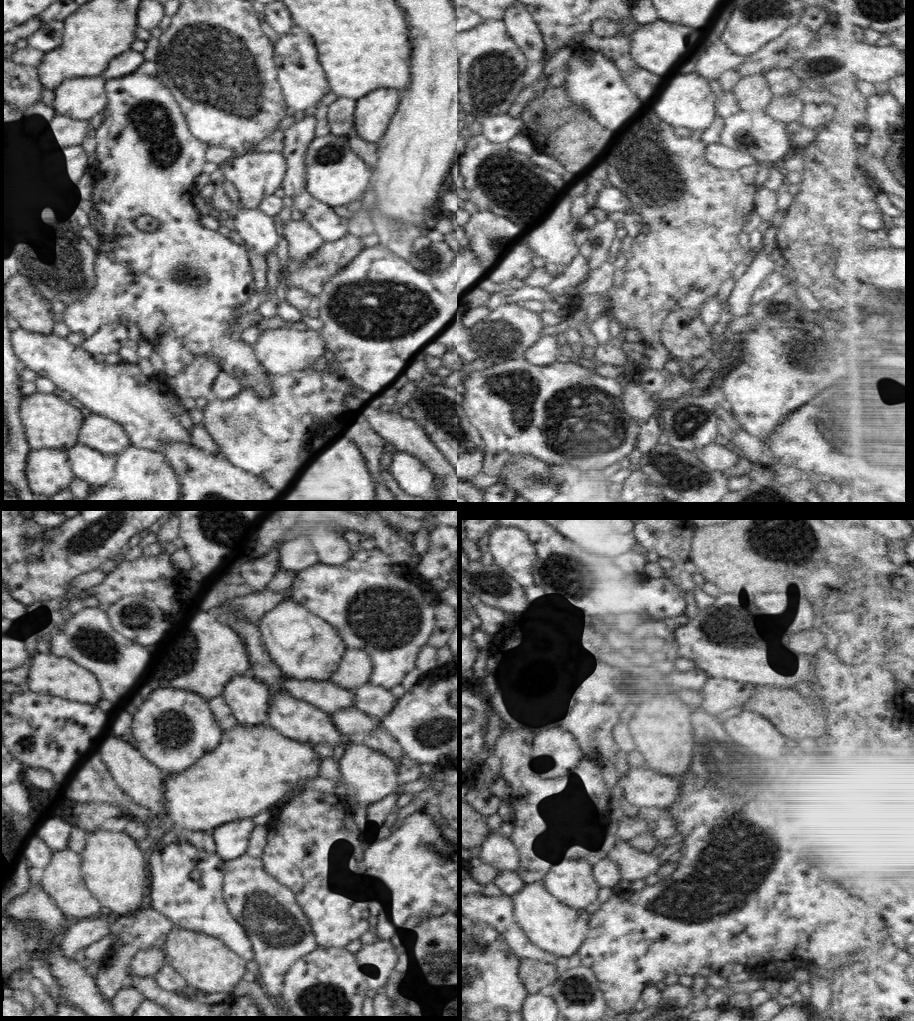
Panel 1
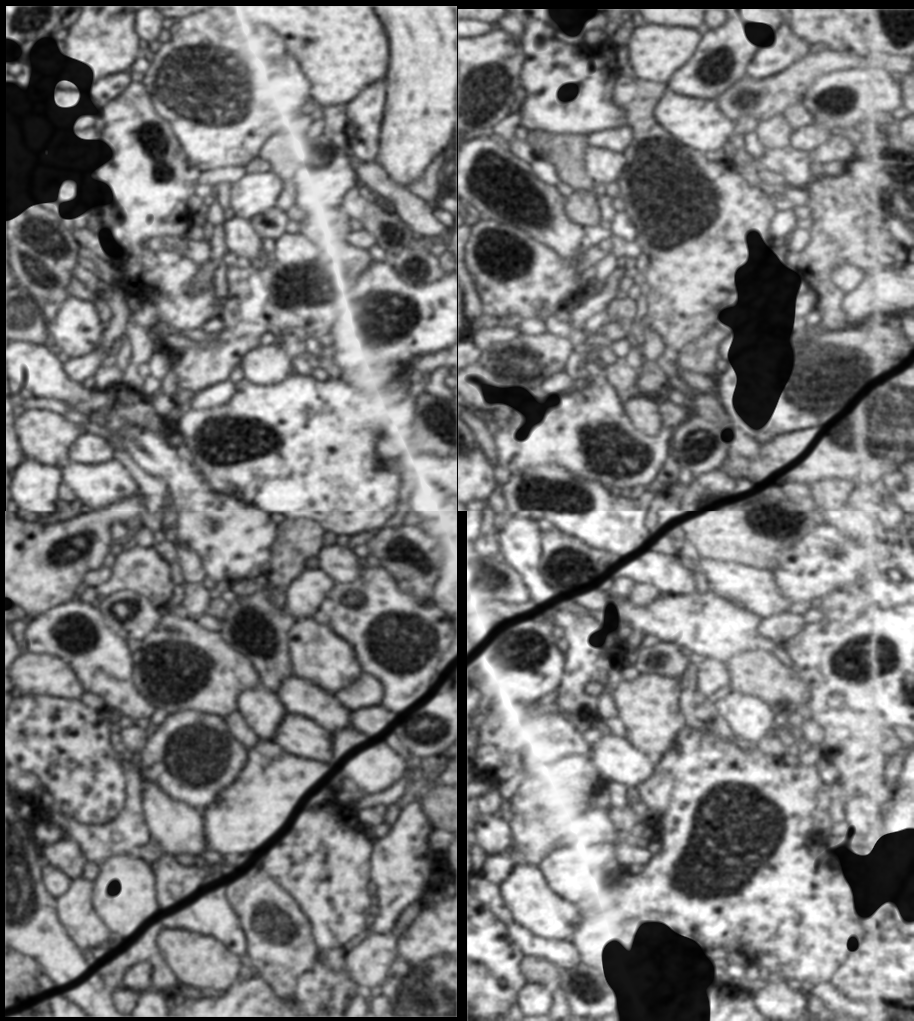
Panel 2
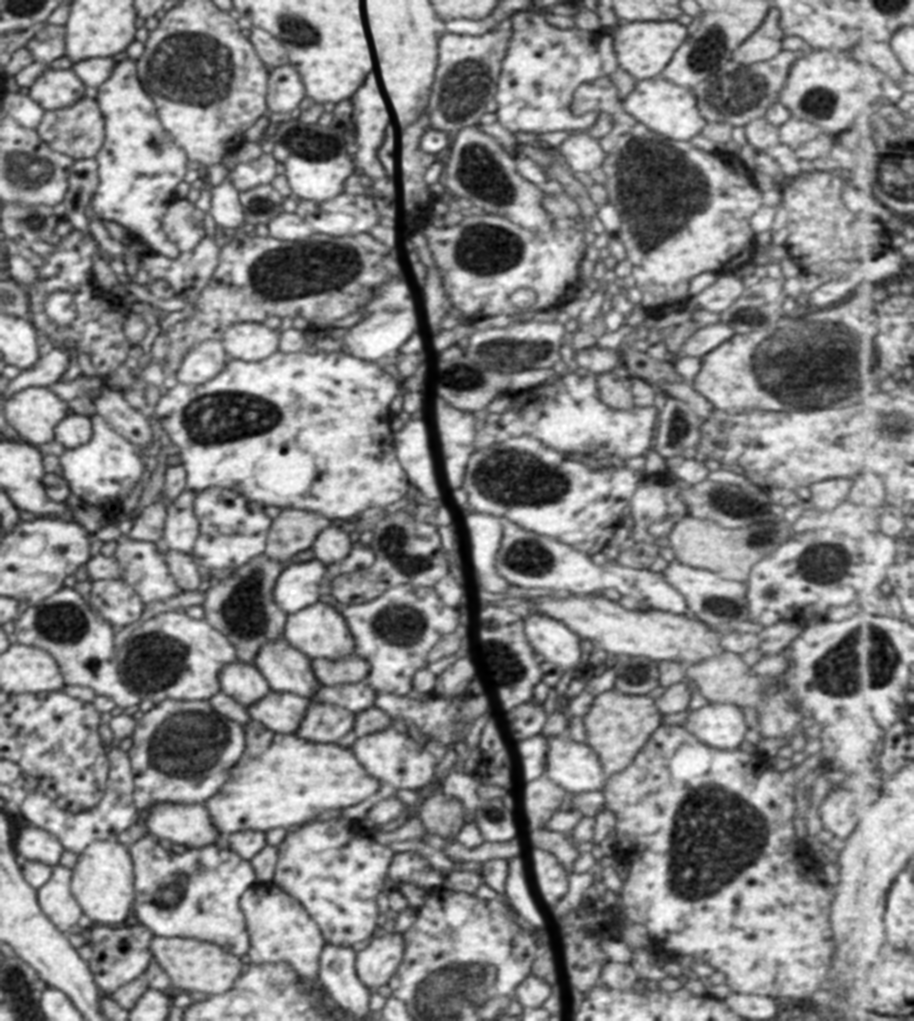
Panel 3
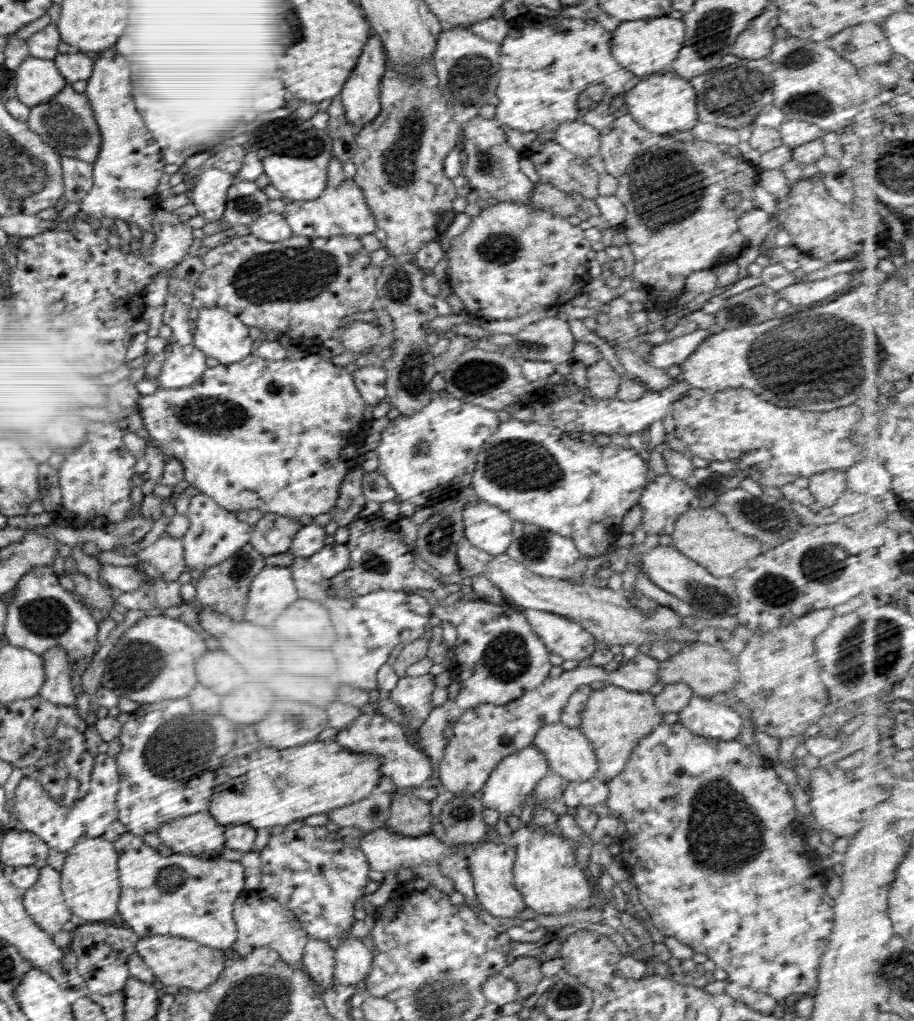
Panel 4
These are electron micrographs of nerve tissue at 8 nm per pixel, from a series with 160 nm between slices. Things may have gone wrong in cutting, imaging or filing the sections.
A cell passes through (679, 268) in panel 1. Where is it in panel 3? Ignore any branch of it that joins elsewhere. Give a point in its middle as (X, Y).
(684, 211)

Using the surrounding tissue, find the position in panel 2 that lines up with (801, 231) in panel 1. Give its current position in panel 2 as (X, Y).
(825, 259)

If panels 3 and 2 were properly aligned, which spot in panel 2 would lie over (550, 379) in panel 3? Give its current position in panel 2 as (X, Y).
(564, 388)

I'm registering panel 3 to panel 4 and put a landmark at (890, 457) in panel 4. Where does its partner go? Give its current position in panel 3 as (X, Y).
(886, 458)

